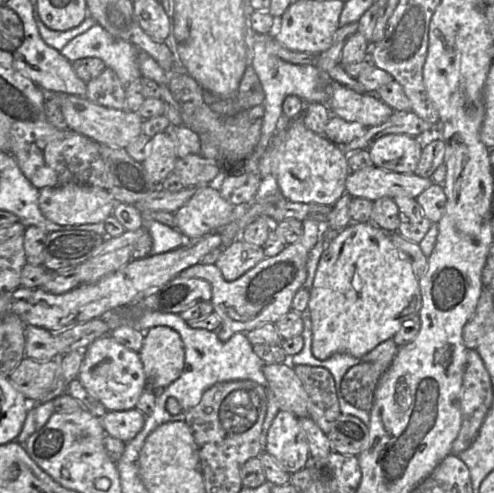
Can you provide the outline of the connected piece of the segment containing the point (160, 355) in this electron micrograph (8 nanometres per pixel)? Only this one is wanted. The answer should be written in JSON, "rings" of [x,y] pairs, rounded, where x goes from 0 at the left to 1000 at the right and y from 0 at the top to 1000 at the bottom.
{"rings":[[[316,661],[291,673],[279,716],[310,791],[334,789],[368,759],[372,700],[364,680],[344,663]]]}

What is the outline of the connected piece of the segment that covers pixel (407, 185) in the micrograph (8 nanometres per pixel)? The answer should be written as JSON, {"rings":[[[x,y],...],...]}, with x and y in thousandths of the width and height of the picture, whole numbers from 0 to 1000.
{"rings":[[[765,339],[713,347],[698,369],[700,394],[713,402],[759,408],[806,398],[842,404],[879,369],[840,351],[812,353]]]}

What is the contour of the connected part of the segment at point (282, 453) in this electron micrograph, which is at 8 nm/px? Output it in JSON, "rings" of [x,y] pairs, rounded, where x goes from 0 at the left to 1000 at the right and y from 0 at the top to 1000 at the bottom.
{"rings":[[[567,832],[543,872],[536,915],[587,963],[621,947],[630,929],[605,848]]]}

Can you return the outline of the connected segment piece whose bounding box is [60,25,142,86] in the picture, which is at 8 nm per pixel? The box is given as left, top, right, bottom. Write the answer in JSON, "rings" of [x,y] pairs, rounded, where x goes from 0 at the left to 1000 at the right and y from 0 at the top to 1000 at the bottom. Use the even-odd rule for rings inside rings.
{"rings":[[[202,51],[152,75],[123,103],[142,126],[168,118],[200,118],[237,150],[251,174],[283,158],[283,101],[249,79],[229,75]]]}

